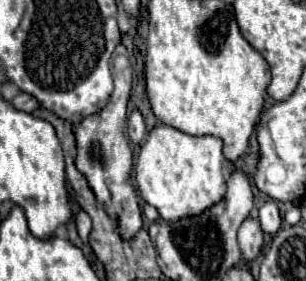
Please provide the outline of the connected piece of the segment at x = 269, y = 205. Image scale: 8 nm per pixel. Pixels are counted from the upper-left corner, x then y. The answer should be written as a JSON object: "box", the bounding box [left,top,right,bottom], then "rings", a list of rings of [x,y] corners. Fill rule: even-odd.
{"box":[257,202,281,234],"rings":[[[265,202],[261,208],[259,208],[259,216],[257,216],[259,224],[261,224],[261,230],[267,232],[267,234],[275,234],[281,226],[281,216],[279,216],[279,208],[275,202]]]}

